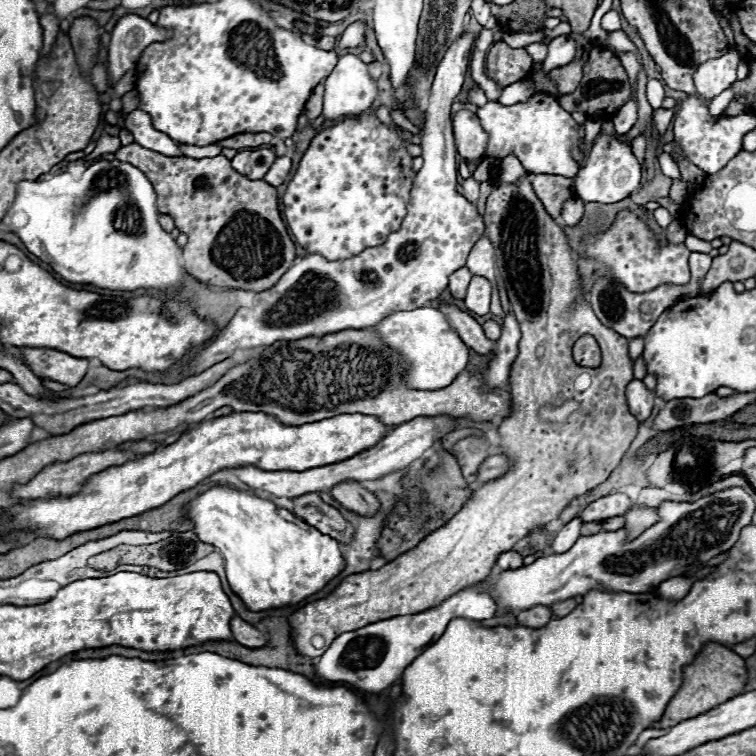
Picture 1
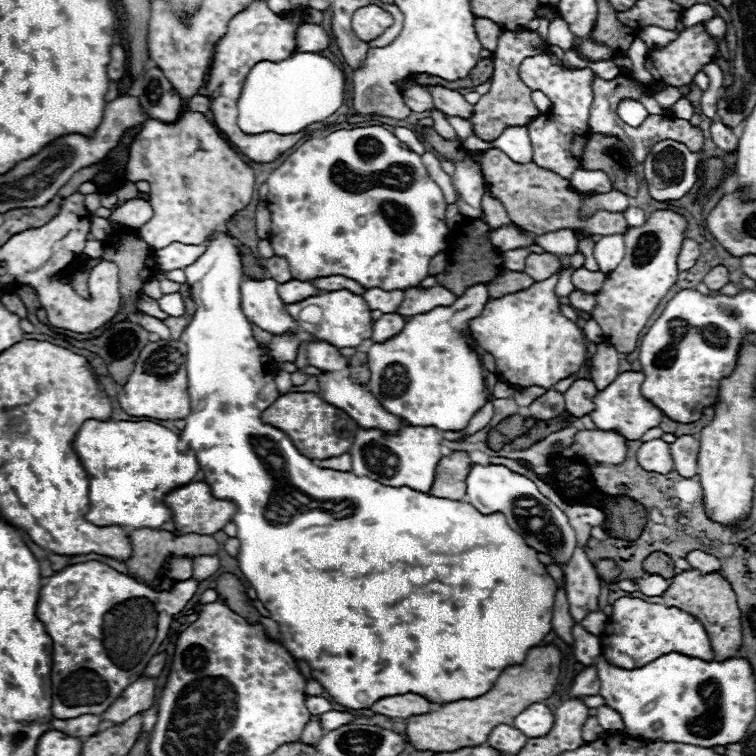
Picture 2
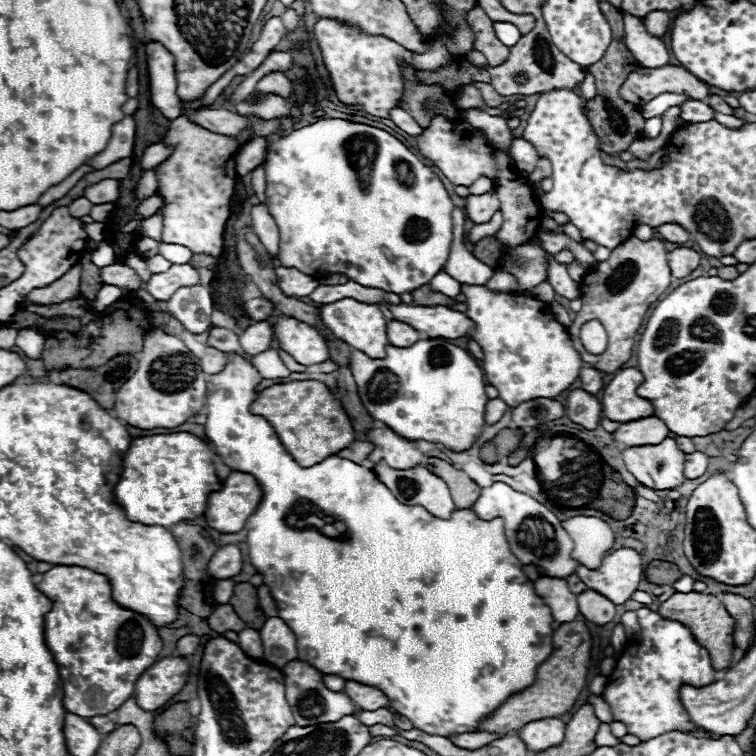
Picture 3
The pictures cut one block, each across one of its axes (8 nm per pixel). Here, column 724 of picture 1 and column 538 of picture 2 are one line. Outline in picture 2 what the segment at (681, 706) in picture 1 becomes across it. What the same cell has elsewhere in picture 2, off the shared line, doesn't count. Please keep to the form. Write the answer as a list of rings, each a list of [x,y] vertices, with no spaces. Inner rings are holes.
[[[536,646],[528,652],[526,660],[518,666],[506,668],[496,684],[482,696],[470,700],[456,700],[438,710],[422,716],[412,716],[406,724],[406,740],[416,750],[432,750],[432,752],[448,752],[464,746],[480,746],[486,742],[488,734],[498,724],[512,724],[516,714],[530,706],[532,702],[546,700],[556,686],[556,678],[560,672],[560,652],[556,646]]]

